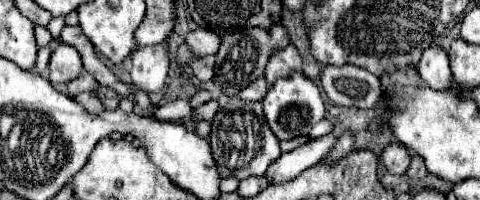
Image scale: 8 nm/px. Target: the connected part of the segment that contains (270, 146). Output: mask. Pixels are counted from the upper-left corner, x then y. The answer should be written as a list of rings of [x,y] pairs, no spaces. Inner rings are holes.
[[[229,99],[217,111],[217,115],[211,121],[209,145],[217,163],[219,177],[235,177],[239,181],[251,175],[263,175],[269,163],[273,163],[281,155],[279,141],[267,125],[261,103],[247,103],[241,99]]]

